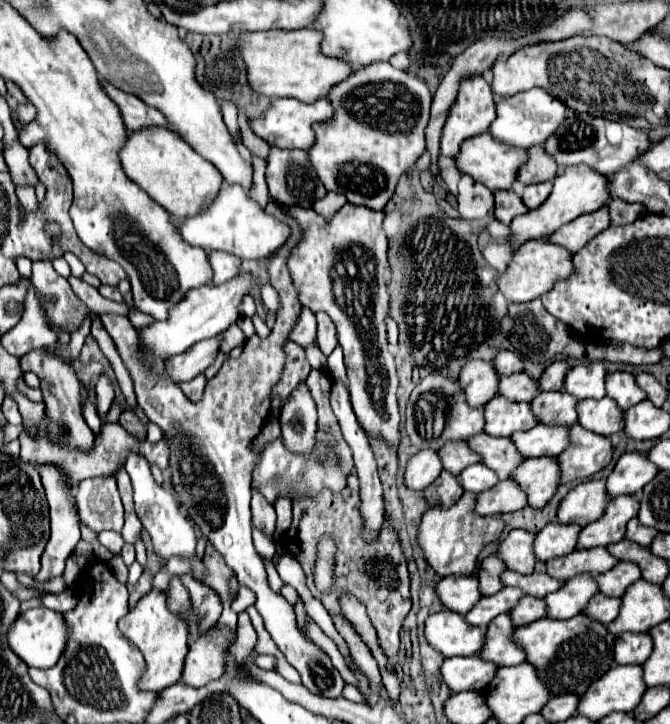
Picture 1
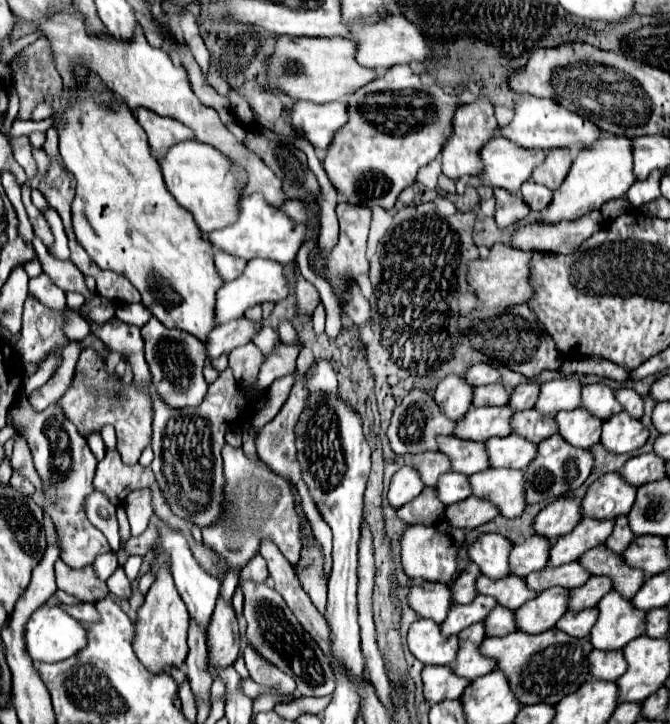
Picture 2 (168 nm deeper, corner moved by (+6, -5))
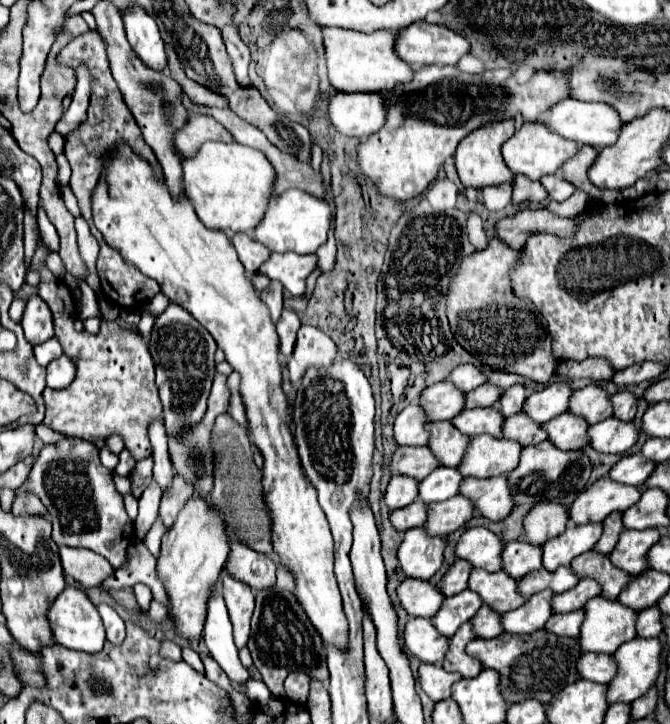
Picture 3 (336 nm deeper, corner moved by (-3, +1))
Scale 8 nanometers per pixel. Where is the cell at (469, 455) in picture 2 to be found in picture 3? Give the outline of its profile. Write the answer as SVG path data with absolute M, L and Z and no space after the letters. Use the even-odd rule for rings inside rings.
M431 422L427 430L431 432L429 448L439 458L439 462L443 466L457 468L465 456L465 448L469 446L471 438L457 432L451 422Z

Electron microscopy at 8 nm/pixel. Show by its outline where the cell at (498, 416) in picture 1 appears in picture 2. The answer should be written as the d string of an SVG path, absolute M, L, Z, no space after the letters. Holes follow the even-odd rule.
M510 406L500 408L470 408L466 416L456 422L454 436L462 440L484 442L492 436L508 436L510 434Z

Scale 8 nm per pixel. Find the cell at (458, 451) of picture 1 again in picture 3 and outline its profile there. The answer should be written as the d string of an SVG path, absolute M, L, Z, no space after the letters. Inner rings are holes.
M399 446L391 462L393 474L407 474L419 482L435 468L439 468L439 460L433 456L429 446Z

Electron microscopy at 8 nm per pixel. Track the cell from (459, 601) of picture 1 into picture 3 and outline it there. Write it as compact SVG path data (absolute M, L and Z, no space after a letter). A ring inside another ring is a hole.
M407 578L397 588L399 600L409 616L421 616L421 618L433 618L437 614L437 608L441 608L445 596L441 590L431 584L429 580L417 580Z

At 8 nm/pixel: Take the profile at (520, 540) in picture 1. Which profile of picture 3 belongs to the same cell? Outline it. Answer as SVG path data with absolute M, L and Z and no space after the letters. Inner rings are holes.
M469 528L461 536L455 550L459 558L469 560L477 568L485 568L487 572L497 572L503 568L501 552L503 552L501 538L487 528Z

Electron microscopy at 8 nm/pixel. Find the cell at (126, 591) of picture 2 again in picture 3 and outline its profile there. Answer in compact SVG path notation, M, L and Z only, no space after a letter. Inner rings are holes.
M135 584L133 586L133 592L137 596L137 604L143 608L143 610L149 610L149 602L151 602L151 590L145 586L145 584Z

